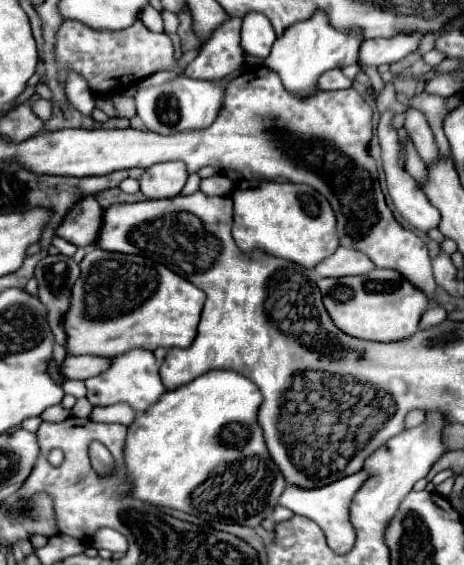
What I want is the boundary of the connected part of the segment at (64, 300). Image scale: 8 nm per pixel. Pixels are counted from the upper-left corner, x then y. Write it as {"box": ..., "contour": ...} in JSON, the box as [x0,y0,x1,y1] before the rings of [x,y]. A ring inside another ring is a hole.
{"box":[35,255,79,347],"contour":[[[47,255],[43,261],[39,261],[35,277],[39,281],[39,299],[49,307],[49,325],[55,341],[61,347],[67,347],[67,335],[61,321],[69,311],[71,287],[79,277],[79,265],[65,255]]]}

